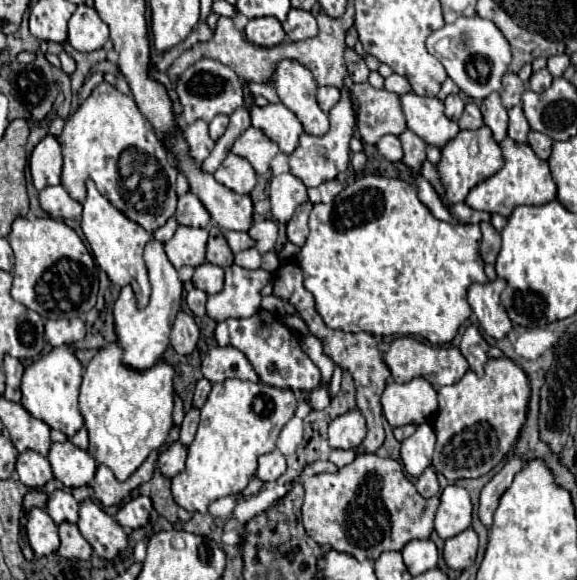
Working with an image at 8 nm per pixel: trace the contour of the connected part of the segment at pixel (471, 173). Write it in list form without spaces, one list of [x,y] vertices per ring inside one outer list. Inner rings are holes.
[[[481,126],[477,130],[459,130],[459,134],[441,148],[441,160],[435,166],[439,172],[441,184],[445,188],[445,194],[441,196],[441,200],[443,204],[451,206],[451,204],[463,202],[473,186],[493,176],[503,166],[503,156],[501,156],[499,144],[491,136],[491,130],[487,126]]]

